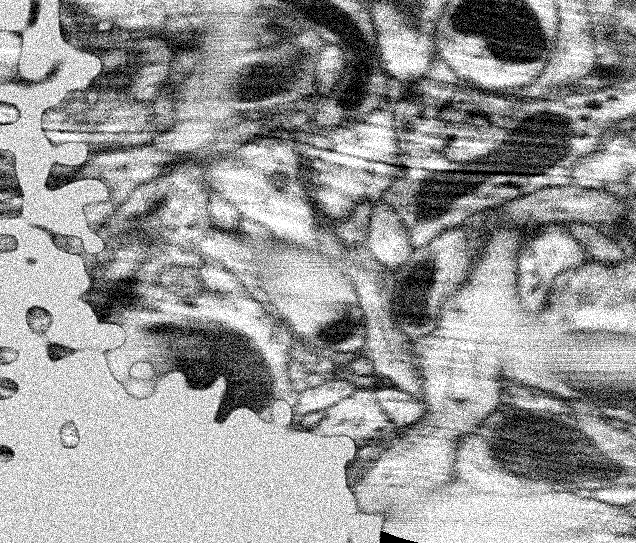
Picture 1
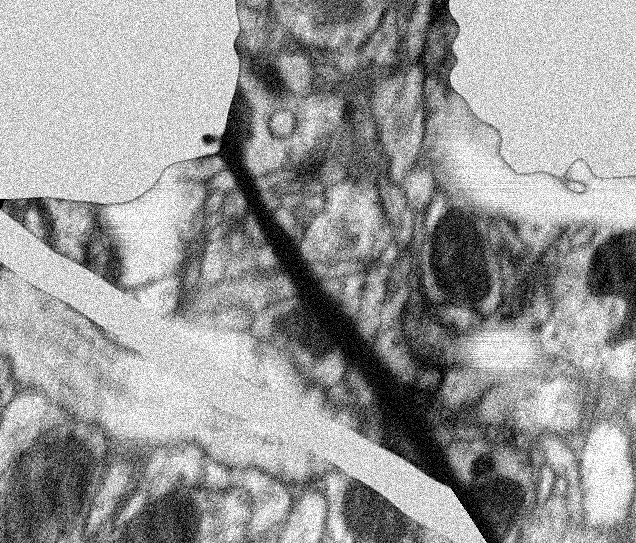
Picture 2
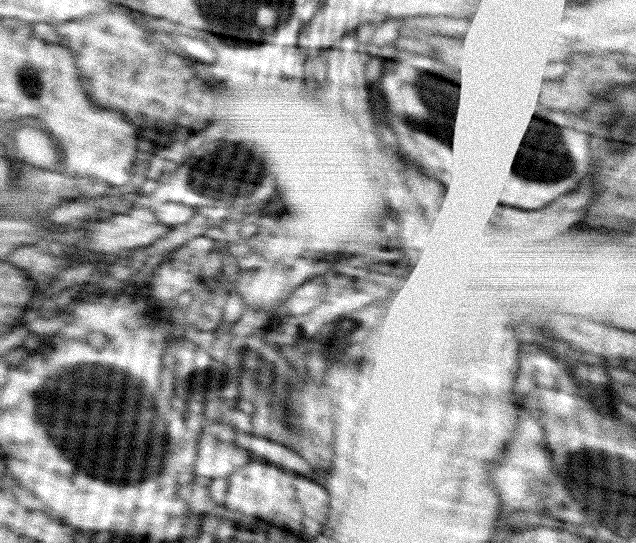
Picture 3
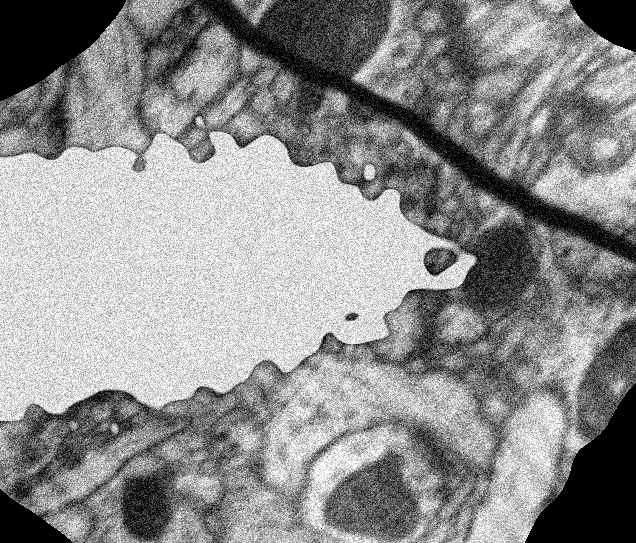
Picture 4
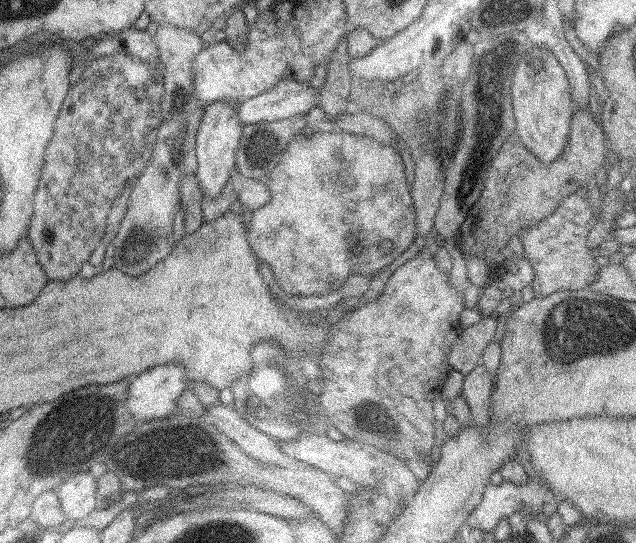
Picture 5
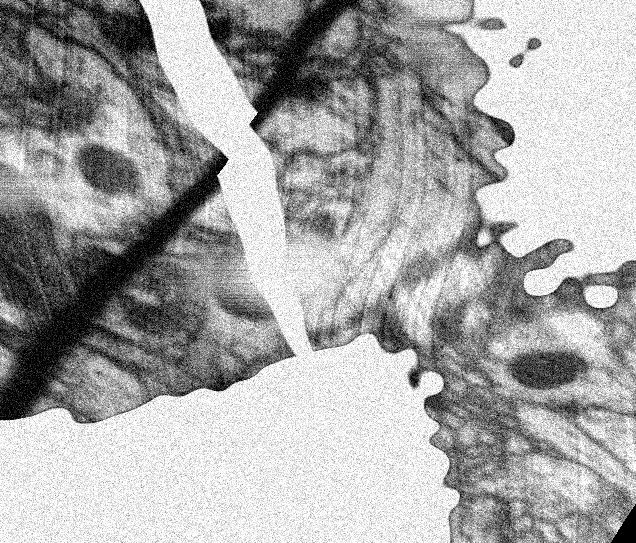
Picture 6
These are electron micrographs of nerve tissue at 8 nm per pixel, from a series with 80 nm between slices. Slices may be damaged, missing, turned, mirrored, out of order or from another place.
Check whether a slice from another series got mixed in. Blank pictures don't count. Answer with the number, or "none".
5

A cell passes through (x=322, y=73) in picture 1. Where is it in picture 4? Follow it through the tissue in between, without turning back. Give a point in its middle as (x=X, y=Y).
(x=457, y=324)

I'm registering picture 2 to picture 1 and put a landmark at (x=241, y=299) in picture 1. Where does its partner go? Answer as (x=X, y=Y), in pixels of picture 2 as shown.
(x=267, y=159)

